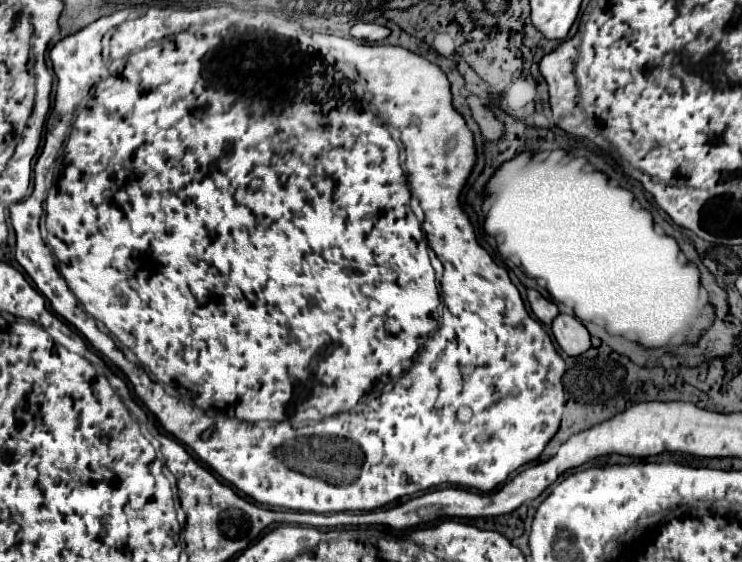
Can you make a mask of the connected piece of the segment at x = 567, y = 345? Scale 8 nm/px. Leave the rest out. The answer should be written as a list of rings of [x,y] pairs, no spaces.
[[[560,314],[554,318],[552,334],[568,356],[578,356],[592,346],[588,330],[582,326],[578,318],[568,316],[568,314]]]

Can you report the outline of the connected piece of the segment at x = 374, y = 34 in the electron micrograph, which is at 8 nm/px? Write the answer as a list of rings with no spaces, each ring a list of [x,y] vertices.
[[[360,22],[360,24],[354,24],[350,28],[350,36],[356,38],[356,40],[364,40],[364,42],[380,42],[380,40],[390,36],[390,30],[386,26]]]

